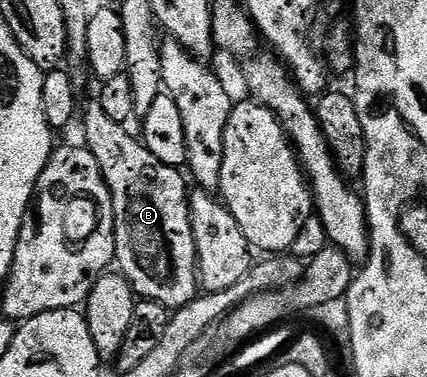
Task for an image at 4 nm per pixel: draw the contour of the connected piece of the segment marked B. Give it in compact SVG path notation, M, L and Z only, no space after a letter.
M94 101L87 107L85 104L84 115L85 111L84 145L96 157L96 165L100 165L100 173L112 193L117 270L125 275L135 296L156 301L167 309L187 306L200 295L187 176L177 167L156 161L145 143L135 136L134 140L123 124L104 113L101 102Z

